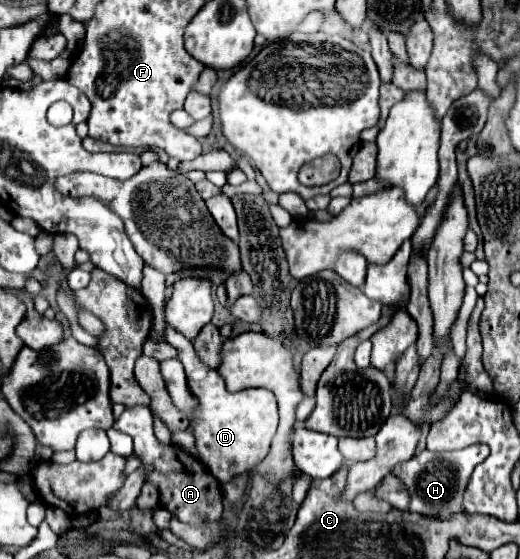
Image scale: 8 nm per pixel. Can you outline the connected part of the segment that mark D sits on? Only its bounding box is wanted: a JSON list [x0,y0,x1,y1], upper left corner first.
[166,328,278,482]

